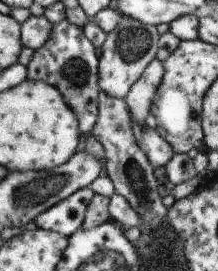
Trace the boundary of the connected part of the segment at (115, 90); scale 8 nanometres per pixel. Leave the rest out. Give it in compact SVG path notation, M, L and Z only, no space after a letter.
M122 16L119 24L105 35L97 57L99 89L111 98L123 99L132 84L141 76L142 70L155 58L158 36L156 26L146 25L130 16Z

